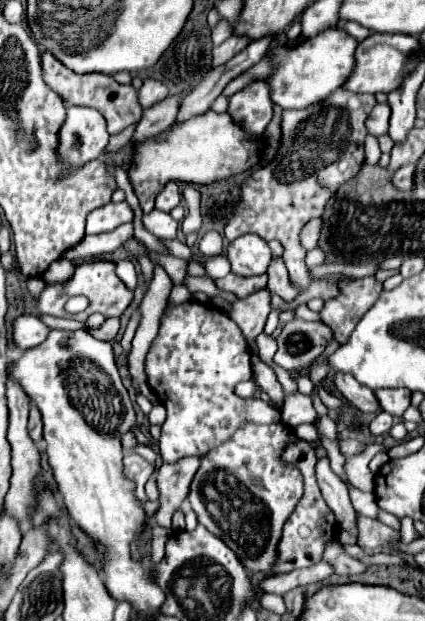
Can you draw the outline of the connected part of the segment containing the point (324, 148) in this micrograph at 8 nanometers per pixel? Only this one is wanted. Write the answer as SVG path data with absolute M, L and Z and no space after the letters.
M340 88L306 110L284 110L278 152L242 182L238 204L224 228L224 238L232 242L252 232L264 240L278 240L284 247L282 258L292 282L306 290L310 276L304 266L306 248L300 244L300 230L310 218L322 216L338 188L358 174L364 162L364 138L368 134L364 122L374 106L374 96L358 96Z

